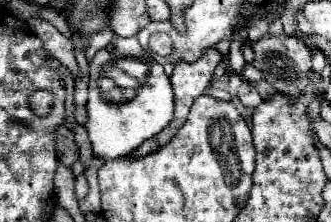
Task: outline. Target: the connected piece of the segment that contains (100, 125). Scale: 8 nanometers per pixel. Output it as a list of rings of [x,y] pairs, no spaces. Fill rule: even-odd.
[[[114,37],[112,43],[100,49],[94,59],[90,61],[90,89],[88,89],[88,103],[86,103],[86,123],[84,129],[88,133],[92,151],[96,159],[112,161],[120,155],[132,153],[144,141],[160,133],[174,117],[174,95],[170,87],[170,79],[164,73],[162,65],[152,61],[146,81],[138,89],[120,89],[116,83],[100,85],[100,75],[104,75],[104,67],[112,65],[120,57],[132,57],[148,61],[146,51],[140,47],[136,37]]]

